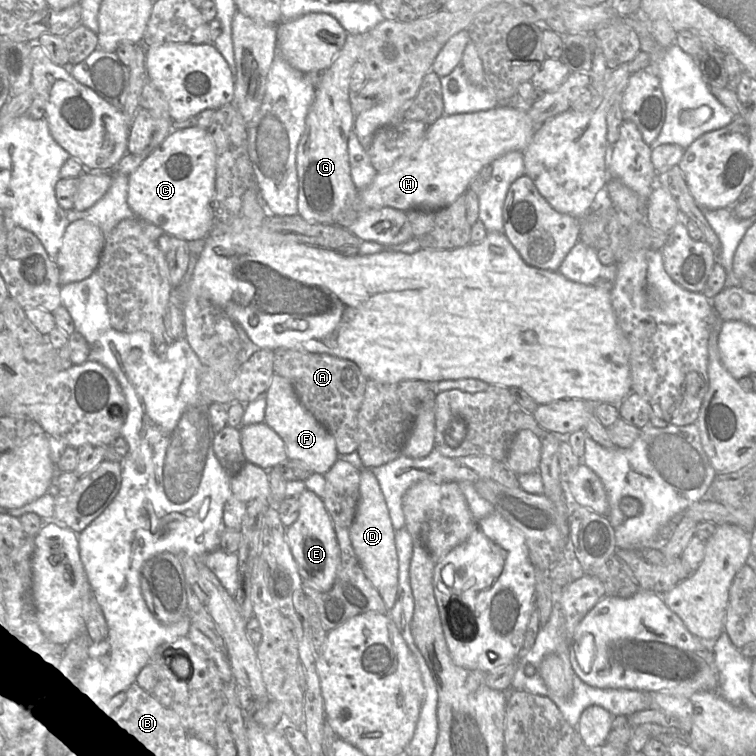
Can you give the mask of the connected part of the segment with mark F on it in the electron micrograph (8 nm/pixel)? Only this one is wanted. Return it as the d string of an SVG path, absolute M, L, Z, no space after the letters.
M274 373L265 397L264 422L284 441L288 459L304 463L311 473L324 475L338 457L333 435L302 405L287 378Z

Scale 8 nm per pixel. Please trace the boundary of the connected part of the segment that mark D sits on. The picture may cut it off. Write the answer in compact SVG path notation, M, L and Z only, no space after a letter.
M360 469L359 499L350 527L350 540L366 578L379 592L388 611L395 603L398 583L394 533L385 498L376 476L369 469Z

